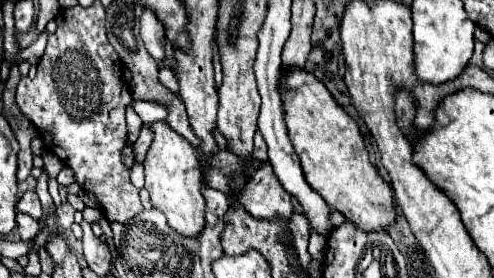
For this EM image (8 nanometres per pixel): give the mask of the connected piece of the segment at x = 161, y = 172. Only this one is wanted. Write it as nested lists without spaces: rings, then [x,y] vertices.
[[[163,120],[149,124],[153,132],[153,142],[145,156],[145,188],[151,194],[153,208],[167,216],[169,226],[183,236],[197,236],[205,226],[205,200],[201,194],[201,166],[195,148],[175,130],[171,130]]]

